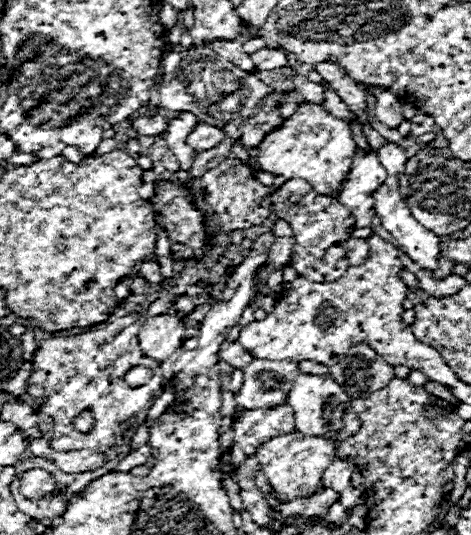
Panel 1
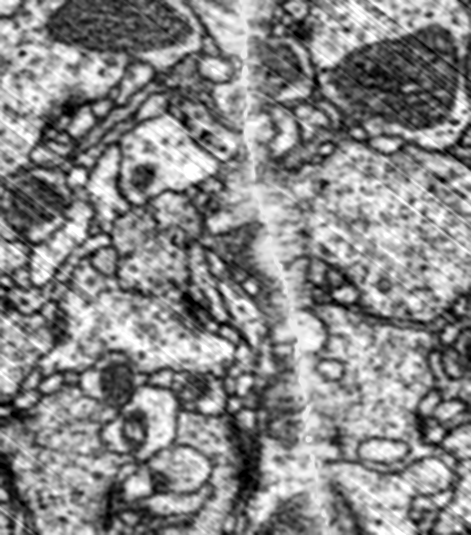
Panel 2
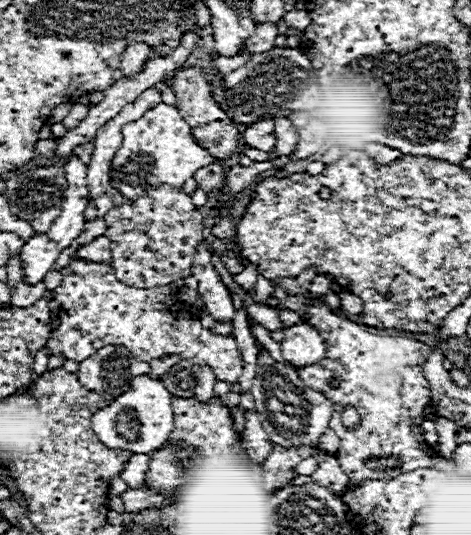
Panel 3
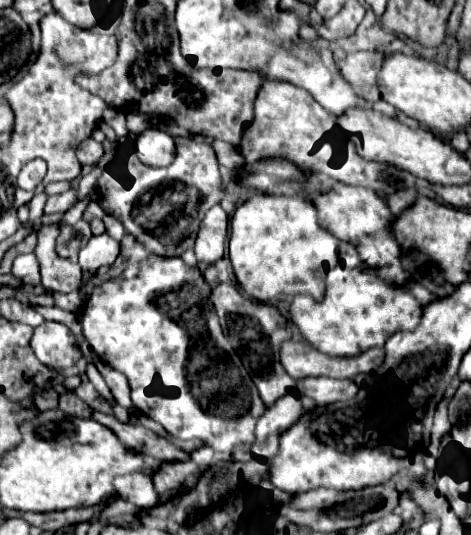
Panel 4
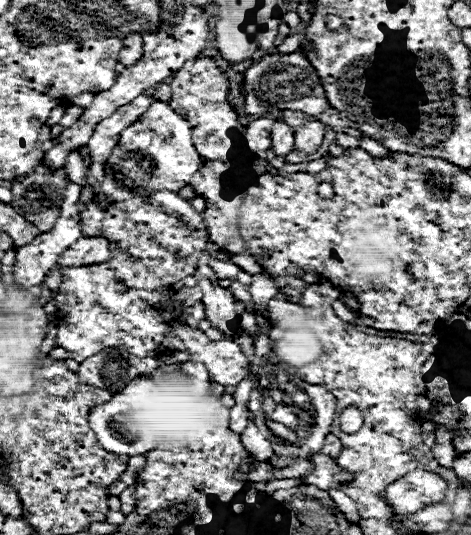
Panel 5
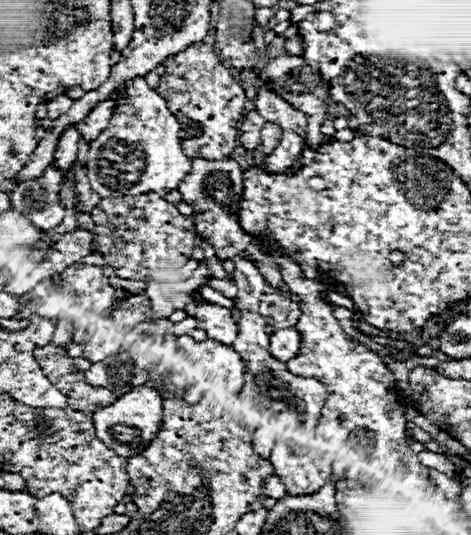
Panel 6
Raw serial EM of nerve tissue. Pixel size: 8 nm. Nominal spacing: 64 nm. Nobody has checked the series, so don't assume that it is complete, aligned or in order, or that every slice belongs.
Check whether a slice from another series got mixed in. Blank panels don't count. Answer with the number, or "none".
4

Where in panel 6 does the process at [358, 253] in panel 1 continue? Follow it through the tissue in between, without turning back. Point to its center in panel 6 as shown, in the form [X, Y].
[72, 249]

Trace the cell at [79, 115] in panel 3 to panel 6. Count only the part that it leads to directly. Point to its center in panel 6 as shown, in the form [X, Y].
[57, 106]

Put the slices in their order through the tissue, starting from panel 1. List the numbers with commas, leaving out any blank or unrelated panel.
1, 2, 3, 5, 6

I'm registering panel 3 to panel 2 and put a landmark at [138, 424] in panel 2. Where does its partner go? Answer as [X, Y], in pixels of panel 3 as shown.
[136, 414]

